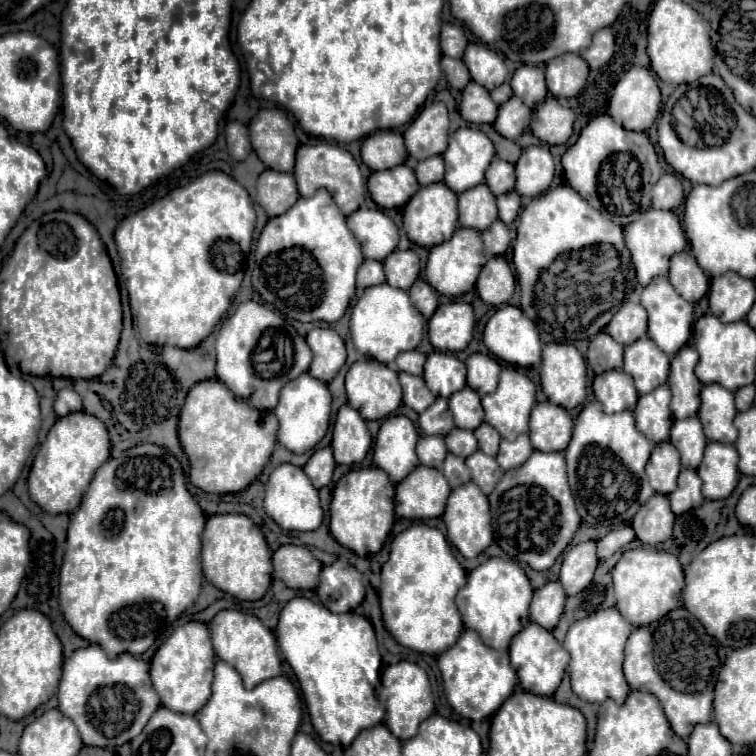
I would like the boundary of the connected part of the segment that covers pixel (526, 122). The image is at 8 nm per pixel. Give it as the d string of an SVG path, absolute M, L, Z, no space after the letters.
M512 96L508 102L500 104L498 118L494 122L494 128L504 138L518 138L522 132L528 130L532 120L532 110L520 102L520 98Z

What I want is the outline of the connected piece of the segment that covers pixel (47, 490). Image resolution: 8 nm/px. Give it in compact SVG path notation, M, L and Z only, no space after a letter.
M74 412L50 428L28 476L30 498L48 514L72 514L78 510L94 472L110 458L110 436L106 426L92 414Z

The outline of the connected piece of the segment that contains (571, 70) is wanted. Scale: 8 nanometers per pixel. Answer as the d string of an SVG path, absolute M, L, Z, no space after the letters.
M562 54L546 64L546 86L556 98L574 98L586 84L588 64L578 54Z

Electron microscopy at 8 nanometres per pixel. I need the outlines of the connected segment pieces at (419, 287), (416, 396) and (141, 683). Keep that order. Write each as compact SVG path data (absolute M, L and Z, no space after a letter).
M416 280L416 284L410 290L410 298L412 298L412 304L416 306L416 310L420 310L420 314L424 318L430 318L438 308L436 290L432 290L432 286L428 286L428 282L424 282L424 280Z
M402 372L400 384L402 384L402 390L404 390L404 404L410 406L418 414L424 412L436 400L436 396L428 390L422 376L412 376L412 374Z
M96 644L80 648L64 662L58 686L58 710L76 722L86 746L122 746L142 732L148 718L160 706L148 670L150 664L132 654L110 660Z

